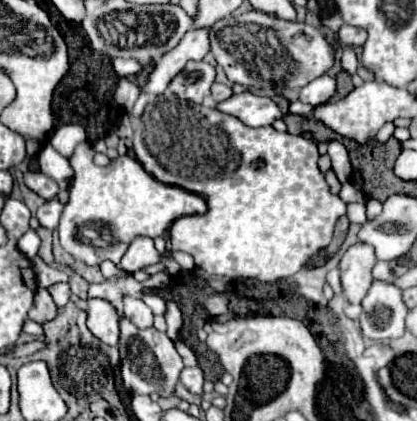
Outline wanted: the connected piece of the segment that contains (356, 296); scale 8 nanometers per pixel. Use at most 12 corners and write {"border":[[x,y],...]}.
{"border":[[357,243],[341,257],[341,287],[349,303],[367,295],[373,247]]}

